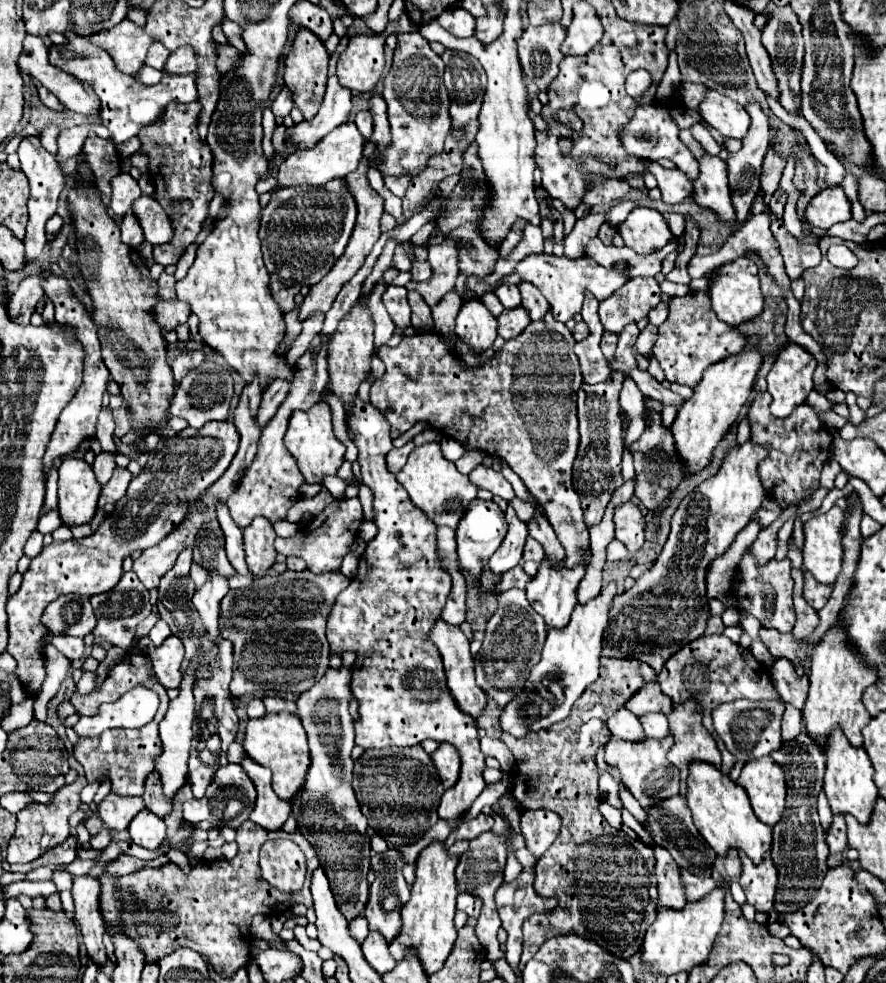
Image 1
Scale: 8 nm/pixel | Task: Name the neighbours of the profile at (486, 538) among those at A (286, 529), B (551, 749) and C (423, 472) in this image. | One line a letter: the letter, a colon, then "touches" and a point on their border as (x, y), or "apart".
A: apart
B: apart
C: touches (465, 512)

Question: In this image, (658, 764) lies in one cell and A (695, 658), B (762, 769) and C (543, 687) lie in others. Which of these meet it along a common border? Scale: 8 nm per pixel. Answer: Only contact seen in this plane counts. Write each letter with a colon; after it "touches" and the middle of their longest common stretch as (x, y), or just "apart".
A: apart
B: apart
C: apart

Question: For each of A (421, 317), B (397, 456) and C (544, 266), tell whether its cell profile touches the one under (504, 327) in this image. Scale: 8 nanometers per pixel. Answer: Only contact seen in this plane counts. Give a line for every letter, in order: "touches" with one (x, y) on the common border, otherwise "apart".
A: apart
B: apart
C: apart

